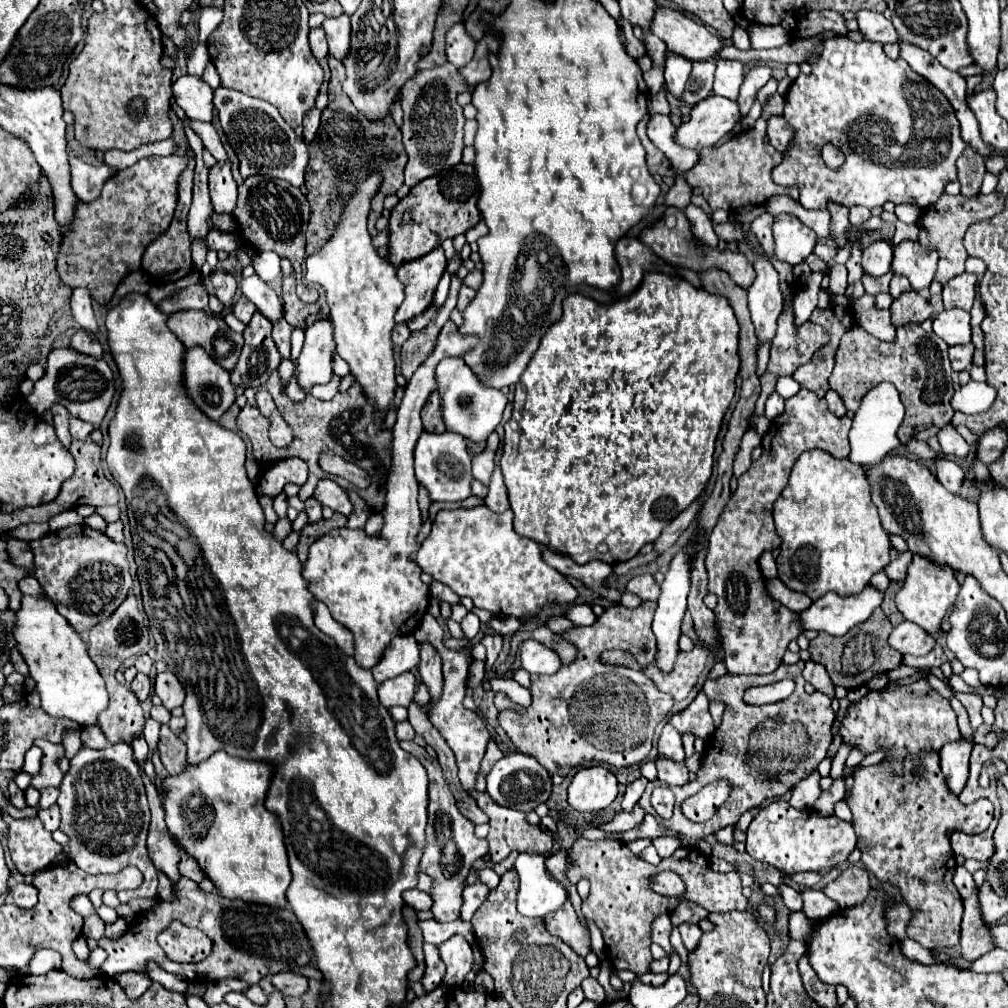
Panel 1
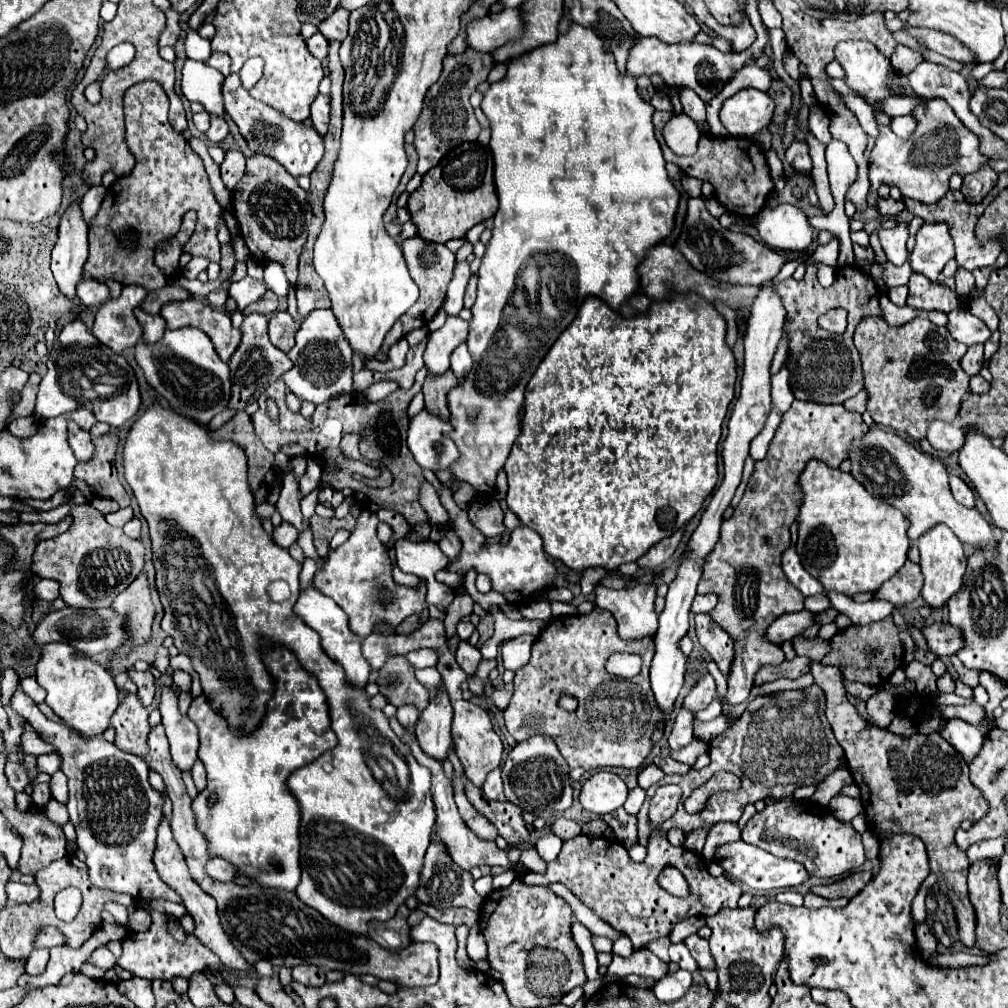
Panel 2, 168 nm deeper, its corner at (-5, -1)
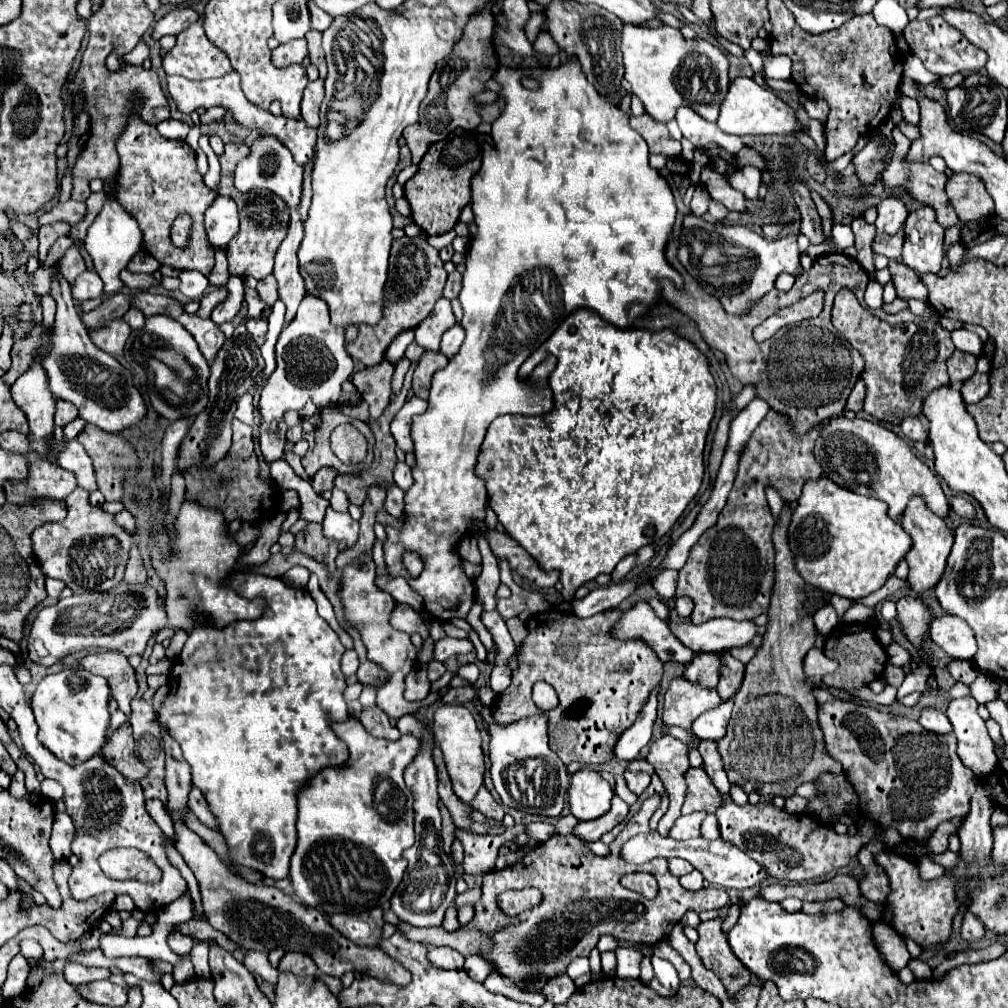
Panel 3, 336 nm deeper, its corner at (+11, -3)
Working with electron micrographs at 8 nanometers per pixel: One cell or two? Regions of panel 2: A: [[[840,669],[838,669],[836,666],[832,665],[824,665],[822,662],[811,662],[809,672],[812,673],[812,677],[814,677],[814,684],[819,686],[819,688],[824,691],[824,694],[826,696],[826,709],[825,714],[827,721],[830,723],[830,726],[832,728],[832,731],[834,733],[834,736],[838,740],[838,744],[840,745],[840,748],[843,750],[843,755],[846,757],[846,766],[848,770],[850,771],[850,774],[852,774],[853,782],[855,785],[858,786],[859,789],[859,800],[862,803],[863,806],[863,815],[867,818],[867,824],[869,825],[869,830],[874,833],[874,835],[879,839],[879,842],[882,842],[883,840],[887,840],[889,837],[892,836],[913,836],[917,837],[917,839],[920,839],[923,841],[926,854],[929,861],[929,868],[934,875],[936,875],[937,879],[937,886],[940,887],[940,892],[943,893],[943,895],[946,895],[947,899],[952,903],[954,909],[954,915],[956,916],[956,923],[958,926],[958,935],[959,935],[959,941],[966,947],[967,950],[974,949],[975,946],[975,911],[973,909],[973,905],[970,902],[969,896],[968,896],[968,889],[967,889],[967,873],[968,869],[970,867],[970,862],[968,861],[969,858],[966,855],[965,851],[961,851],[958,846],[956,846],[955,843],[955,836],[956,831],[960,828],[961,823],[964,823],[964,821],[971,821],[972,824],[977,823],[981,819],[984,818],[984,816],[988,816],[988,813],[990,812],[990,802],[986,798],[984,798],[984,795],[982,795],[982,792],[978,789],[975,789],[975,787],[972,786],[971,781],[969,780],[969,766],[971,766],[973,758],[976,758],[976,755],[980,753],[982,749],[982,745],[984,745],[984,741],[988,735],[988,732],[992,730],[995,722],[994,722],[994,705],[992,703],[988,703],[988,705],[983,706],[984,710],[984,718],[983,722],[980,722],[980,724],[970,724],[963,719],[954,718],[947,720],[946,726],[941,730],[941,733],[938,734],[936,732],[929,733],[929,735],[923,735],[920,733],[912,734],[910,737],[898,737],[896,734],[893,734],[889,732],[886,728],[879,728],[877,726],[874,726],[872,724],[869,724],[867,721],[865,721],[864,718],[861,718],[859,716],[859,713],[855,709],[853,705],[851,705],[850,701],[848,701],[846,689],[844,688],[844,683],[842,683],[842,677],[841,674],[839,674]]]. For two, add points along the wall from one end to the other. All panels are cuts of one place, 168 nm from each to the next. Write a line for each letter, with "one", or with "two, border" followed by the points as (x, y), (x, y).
A: two, border (938, 734), (960, 755), (960, 758), (968, 766)

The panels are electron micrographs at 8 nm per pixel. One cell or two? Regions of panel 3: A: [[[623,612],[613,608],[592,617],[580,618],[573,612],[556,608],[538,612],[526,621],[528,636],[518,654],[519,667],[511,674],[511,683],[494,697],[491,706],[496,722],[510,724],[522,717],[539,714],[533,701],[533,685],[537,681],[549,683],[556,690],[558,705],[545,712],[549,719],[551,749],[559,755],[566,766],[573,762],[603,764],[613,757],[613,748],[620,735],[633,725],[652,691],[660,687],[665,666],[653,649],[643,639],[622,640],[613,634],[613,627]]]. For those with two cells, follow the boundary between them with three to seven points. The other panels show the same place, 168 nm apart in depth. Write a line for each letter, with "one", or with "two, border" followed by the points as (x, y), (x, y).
A: one

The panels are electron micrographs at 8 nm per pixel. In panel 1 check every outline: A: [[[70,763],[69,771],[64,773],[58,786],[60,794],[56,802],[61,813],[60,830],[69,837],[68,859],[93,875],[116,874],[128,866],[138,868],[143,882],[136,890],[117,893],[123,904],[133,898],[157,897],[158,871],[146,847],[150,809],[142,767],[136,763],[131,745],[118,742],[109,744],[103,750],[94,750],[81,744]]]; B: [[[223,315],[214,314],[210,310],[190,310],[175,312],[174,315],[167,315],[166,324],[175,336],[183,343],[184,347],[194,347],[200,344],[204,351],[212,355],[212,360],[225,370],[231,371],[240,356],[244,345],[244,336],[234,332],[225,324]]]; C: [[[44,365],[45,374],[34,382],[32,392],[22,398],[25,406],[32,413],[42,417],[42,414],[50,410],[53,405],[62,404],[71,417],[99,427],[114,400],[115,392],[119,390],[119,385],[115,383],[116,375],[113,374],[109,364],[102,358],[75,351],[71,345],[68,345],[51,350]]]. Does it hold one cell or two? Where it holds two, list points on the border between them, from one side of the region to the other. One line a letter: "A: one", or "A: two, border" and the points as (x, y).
A: one
B: one
C: one

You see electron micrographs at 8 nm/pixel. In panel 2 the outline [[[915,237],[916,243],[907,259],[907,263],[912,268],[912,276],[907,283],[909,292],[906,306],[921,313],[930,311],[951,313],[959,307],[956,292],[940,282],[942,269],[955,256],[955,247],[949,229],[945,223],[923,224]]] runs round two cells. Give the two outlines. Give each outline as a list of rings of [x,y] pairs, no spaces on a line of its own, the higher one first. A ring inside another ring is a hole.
[[[945,223],[923,224],[916,232],[916,243],[907,263],[913,273],[933,283],[941,281],[942,269],[955,256],[955,247]]]
[[[912,272],[907,286],[909,292],[906,306],[917,310],[917,312],[951,313],[959,307],[955,290],[953,291],[941,282],[933,283],[923,275]]]

